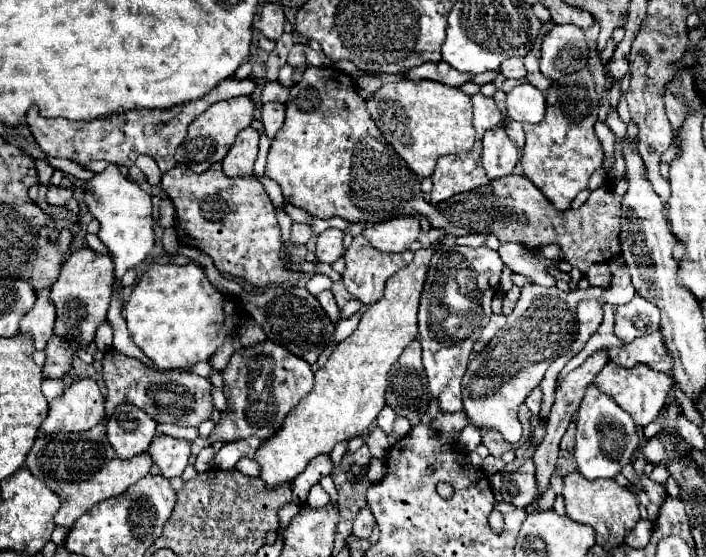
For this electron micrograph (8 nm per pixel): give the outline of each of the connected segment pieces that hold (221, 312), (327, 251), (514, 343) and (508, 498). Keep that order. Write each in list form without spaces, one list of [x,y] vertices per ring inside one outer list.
[[[194,262],[146,270],[134,286],[124,314],[130,338],[158,368],[184,368],[186,364],[208,360],[216,348],[238,330],[240,320],[246,318],[246,314],[236,308],[236,302],[218,292]]]
[[[328,228],[322,234],[318,234],[318,240],[316,240],[316,260],[328,262],[328,264],[336,262],[344,254],[342,238],[344,238],[344,232],[336,230],[336,228]]]
[[[622,266],[612,278],[608,290],[590,286],[575,292],[564,292],[556,286],[544,288],[538,284],[526,284],[514,312],[508,316],[504,328],[496,332],[490,344],[474,356],[462,378],[462,400],[470,424],[480,428],[496,428],[510,444],[518,444],[522,438],[522,426],[518,422],[518,406],[525,402],[530,392],[540,386],[548,366],[570,350],[576,340],[576,304],[584,299],[598,299],[606,304],[626,304],[636,296],[630,282],[628,268]]]
[[[528,460],[520,470],[506,472],[502,476],[500,494],[504,502],[526,508],[532,498],[536,498],[536,478],[534,478],[534,462]]]

